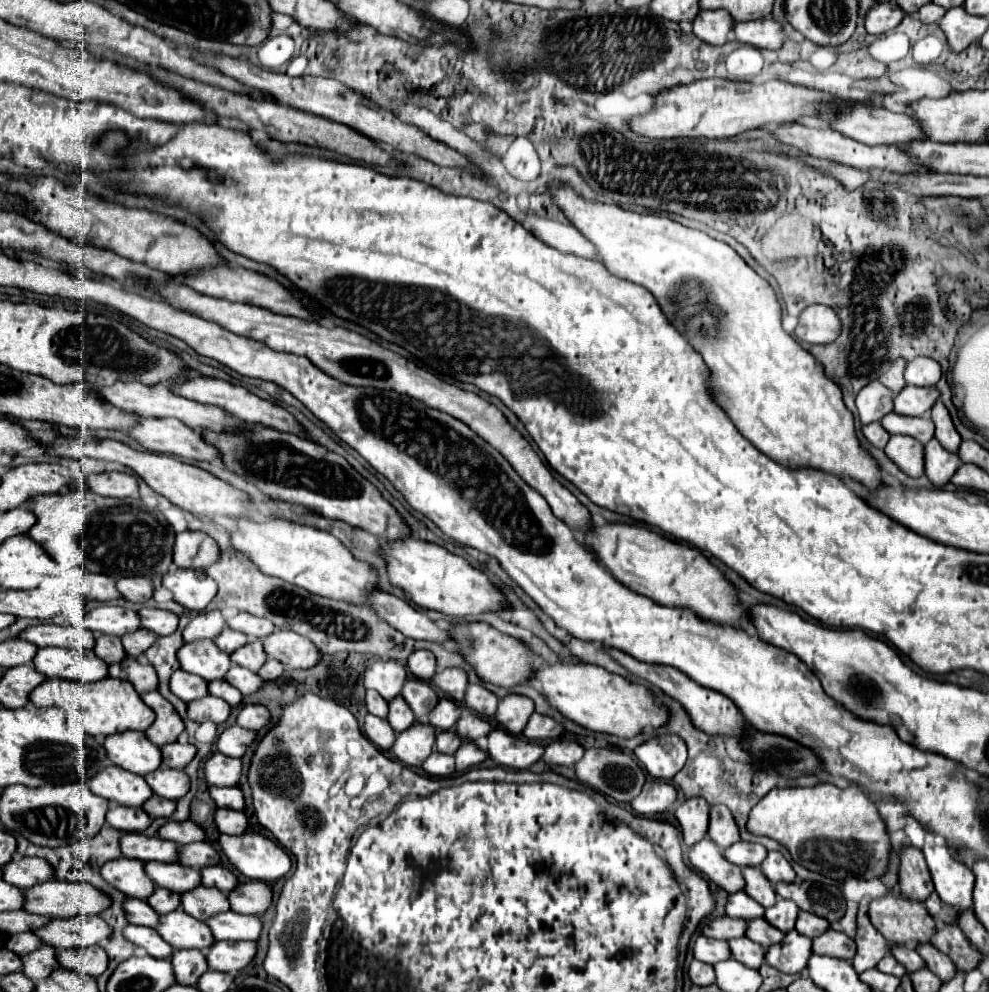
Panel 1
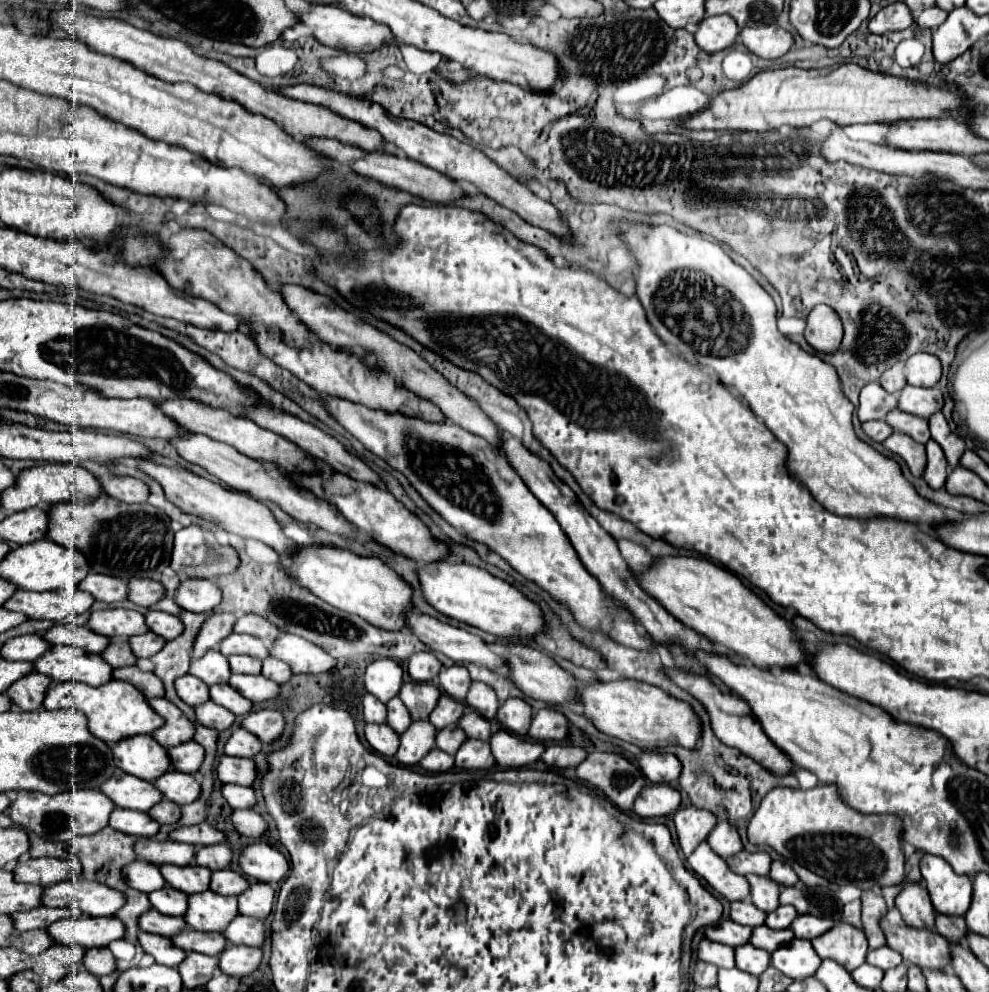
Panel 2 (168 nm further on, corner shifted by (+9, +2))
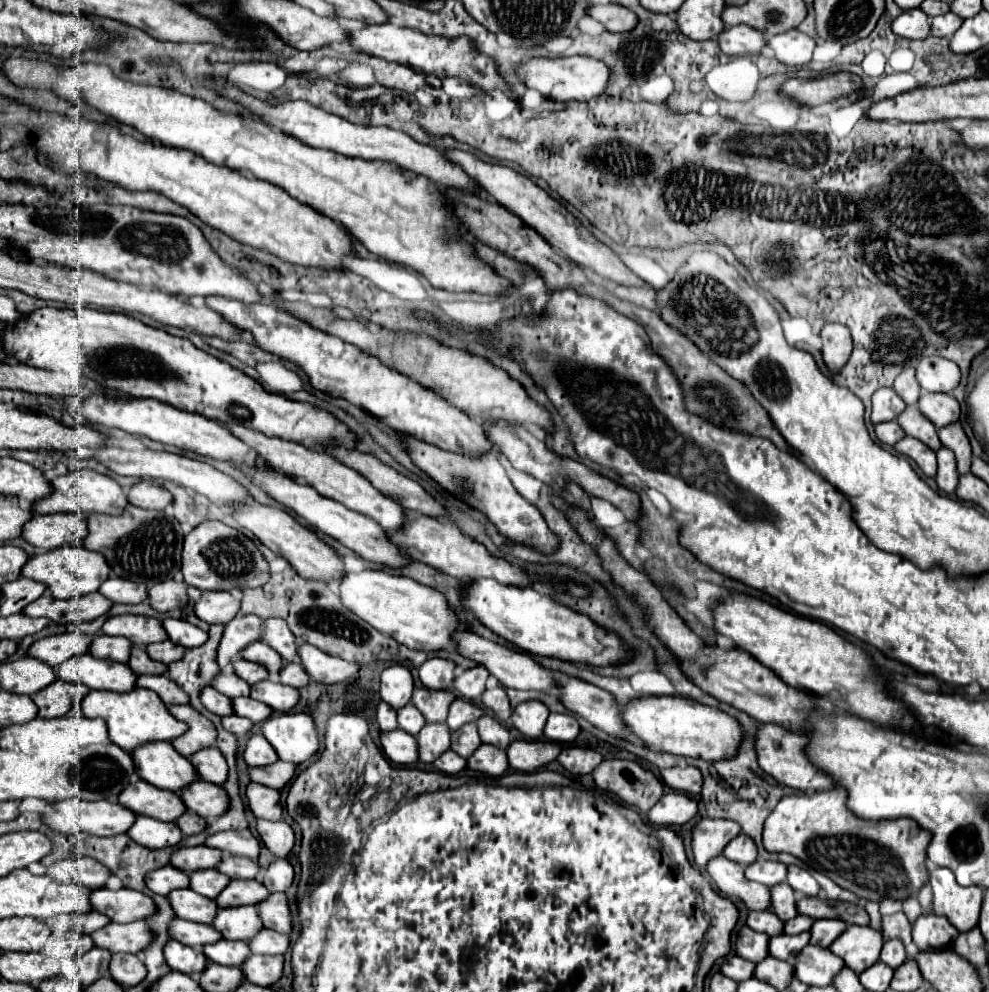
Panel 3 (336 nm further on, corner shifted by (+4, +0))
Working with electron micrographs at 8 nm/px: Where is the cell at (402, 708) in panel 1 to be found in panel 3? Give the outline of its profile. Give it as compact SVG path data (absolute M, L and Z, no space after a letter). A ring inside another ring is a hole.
M407 703L405 707L397 709L397 721L399 721L399 729L407 731L409 735L417 735L425 725L425 719L421 717L421 713L417 713L413 703Z

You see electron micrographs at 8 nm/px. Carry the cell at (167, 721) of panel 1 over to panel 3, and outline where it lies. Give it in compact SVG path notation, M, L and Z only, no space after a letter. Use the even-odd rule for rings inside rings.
M173 705L173 707L169 707L169 713L175 719L179 719L179 721L189 725L187 733L183 733L175 741L171 741L171 745L183 757L191 757L201 747L211 747L215 743L217 731L215 731L213 723L209 719L205 719L201 713L197 713L191 705Z

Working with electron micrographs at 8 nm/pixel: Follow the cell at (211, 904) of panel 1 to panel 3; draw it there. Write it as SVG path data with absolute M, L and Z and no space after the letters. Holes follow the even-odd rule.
M253 905L217 909L217 915L211 925L225 939L241 939L241 941L247 941L249 937L253 937L253 933L257 933L257 929L263 929L261 919L257 917L257 909Z

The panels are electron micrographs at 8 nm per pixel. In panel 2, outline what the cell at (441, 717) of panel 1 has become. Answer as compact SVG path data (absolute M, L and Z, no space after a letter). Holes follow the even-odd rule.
M442 695L436 709L428 717L436 729L444 729L448 725L456 725L460 721L460 715L464 715L466 705L462 701L456 701L448 695Z

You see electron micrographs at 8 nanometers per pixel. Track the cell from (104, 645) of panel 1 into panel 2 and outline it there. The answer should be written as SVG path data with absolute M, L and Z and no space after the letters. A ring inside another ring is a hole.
M124 635L112 639L112 643L108 645L108 649L102 653L102 659L104 659L106 663L110 663L114 669L116 669L116 667L136 665L136 657L134 657L134 653L132 653L132 649L130 649L128 639L124 639Z

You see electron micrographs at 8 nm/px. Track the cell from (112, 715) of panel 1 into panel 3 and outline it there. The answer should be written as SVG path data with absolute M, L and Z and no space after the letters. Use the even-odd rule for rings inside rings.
M131 689L127 693L115 691L89 691L81 703L75 703L71 713L83 713L85 717L99 717L107 723L109 739L119 745L123 751L133 751L137 745L145 741L171 741L187 731L187 725L177 721L167 713L167 707L157 697L157 693L149 689Z

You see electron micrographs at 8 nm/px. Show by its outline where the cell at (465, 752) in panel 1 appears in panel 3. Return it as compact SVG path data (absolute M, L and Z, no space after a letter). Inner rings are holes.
M479 745L467 759L467 767L491 777L499 777L509 769L509 763L505 761L505 751L493 745Z

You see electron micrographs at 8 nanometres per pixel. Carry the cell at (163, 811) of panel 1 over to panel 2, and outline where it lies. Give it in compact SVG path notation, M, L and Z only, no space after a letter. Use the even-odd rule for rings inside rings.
M164 799L164 801L158 803L156 807L152 807L150 815L152 815L152 819L156 819L158 823L178 823L180 817L182 817L182 811L180 811L180 805Z

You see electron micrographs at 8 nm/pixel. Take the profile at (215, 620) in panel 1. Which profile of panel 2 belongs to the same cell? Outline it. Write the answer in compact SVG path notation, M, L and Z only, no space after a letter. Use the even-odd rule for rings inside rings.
M214 613L214 615L210 615L206 619L206 623L202 625L200 633L198 633L192 657L200 659L200 655L204 655L204 651L216 649L220 645L220 641L226 639L232 633L234 623L236 623L236 615L234 613L222 613L222 615Z

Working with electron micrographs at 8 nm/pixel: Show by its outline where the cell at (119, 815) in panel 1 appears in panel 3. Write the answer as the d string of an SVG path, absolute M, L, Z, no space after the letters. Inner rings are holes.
M137 817L127 835L133 837L133 841L137 841L139 845L145 845L149 849L173 847L183 839L183 833L177 829L175 823L157 821L153 817Z

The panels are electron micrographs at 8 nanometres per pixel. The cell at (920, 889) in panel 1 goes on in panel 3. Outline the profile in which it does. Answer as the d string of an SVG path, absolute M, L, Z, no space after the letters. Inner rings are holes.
M923 913L913 923L913 943L919 949L943 949L953 937L957 937L957 929L943 915Z

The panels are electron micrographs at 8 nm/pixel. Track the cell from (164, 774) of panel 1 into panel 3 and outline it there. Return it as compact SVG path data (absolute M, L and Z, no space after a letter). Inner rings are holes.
M193 781L179 793L185 807L203 819L215 819L229 807L229 797L225 789L207 781Z

